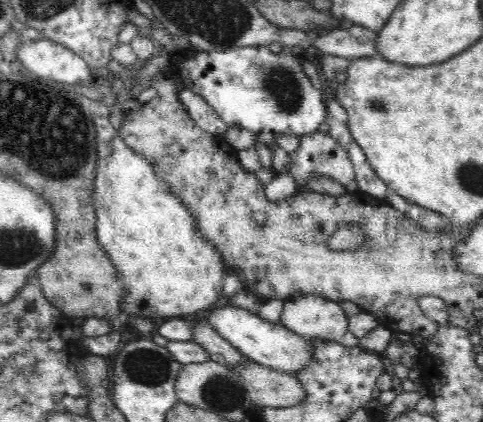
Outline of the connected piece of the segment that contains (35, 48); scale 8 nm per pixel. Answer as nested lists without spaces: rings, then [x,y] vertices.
[[[45,37],[31,43],[23,41],[17,47],[16,55],[21,61],[21,67],[53,81],[79,83],[93,77],[87,62],[81,56]]]

